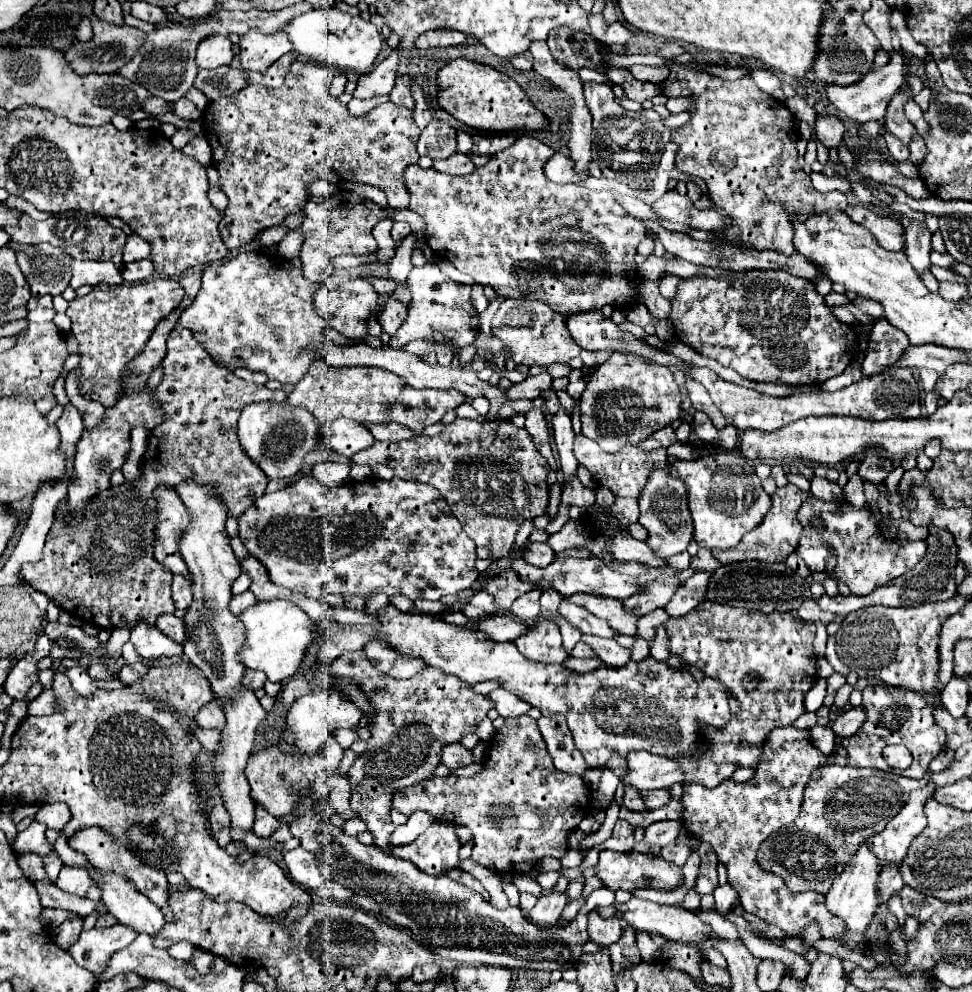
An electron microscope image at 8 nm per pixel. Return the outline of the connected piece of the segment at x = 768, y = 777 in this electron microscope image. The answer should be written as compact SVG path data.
M794 727L774 729L766 739L762 747L762 761L750 781L737 783L730 778L714 789L706 789L702 785L684 787L684 829L692 837L708 841L718 859L726 863L728 883L740 893L740 905L746 913L778 925L782 931L786 931L786 935L796 935L800 931L800 921L814 919L820 923L822 937L844 939L844 923L830 915L822 893L790 893L778 875L768 873L756 863L756 849L760 843L772 831L778 831L798 817L804 789L812 771L820 765L832 763L832 757L826 757L812 747L808 731L798 731Z

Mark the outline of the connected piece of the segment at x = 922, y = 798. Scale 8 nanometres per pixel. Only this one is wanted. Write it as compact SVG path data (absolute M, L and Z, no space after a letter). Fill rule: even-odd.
M926 785L926 787L918 789L918 791L912 791L910 797L908 797L908 801L906 801L906 805L904 805L904 809L900 809L900 813L886 825L886 829L880 831L880 833L876 833L876 835L872 835L872 837L868 837L866 845L880 859L882 867L892 865L892 863L900 865L904 861L912 839L926 827L926 817L922 813L922 809L924 809L924 803L932 797L932 793L934 793L934 787L932 785Z

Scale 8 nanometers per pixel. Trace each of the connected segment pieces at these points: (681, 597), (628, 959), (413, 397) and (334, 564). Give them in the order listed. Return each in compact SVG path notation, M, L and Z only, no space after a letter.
M698 571L694 577L690 577L674 593L674 597L664 605L664 611L668 613L670 619L686 615L688 611L692 611L704 599L704 593L706 593L706 587L708 587L708 577L710 577L710 573Z
M632 929L622 931L620 939L616 943L612 943L608 949L610 949L610 955L612 955L612 961L614 961L614 969L616 971L622 965L636 965L638 959L640 959L636 937L634 937L634 931Z
M406 387L400 401L392 409L392 421L410 427L414 433L422 435L422 429L434 425L444 413L456 409L464 403L464 395L456 389L422 389L416 391Z
M304 475L290 487L258 497L254 505L242 513L238 527L244 547L266 567L272 583L314 599L322 599L328 593L342 597L360 595L364 599L374 593L386 593L388 597L406 595L412 601L420 597L442 599L464 593L480 575L474 567L478 559L474 541L464 533L438 489L424 483L402 481L400 477L392 481L376 477L362 483L348 481L348 485L328 489L320 485L316 477Z

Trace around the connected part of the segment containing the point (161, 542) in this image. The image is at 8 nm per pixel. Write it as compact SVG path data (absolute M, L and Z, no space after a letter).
M160 487L154 491L158 499L158 523L156 523L156 549L154 557L160 565L174 575L184 575L190 581L188 569L180 555L180 537L190 525L190 513L184 507L176 491Z

